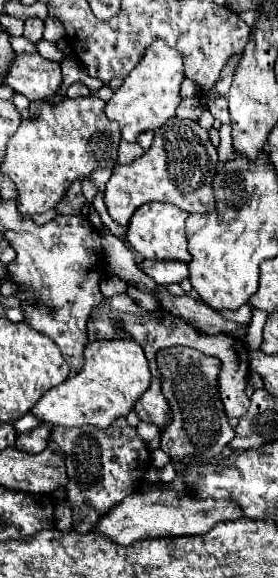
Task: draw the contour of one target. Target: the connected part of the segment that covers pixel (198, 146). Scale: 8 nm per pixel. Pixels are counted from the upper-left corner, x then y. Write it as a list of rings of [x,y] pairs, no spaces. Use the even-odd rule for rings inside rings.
[[[171,118],[155,134],[153,146],[133,164],[117,164],[113,176],[105,188],[105,206],[109,216],[127,226],[133,212],[147,202],[169,202],[189,214],[203,214],[215,208],[213,178],[217,174],[217,150],[209,140],[207,130],[203,130],[193,120]]]

